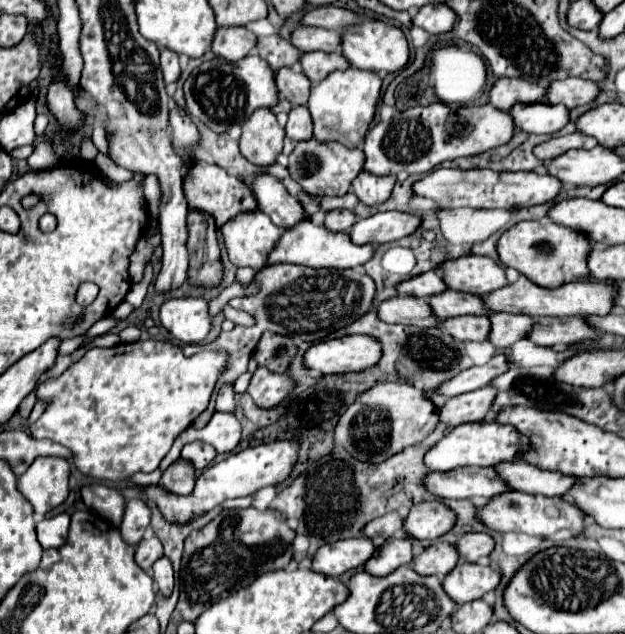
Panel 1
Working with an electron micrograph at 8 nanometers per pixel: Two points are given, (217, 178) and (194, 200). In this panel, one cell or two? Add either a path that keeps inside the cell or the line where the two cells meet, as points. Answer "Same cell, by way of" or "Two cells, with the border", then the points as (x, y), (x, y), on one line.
Same cell, by way of (192, 198)

